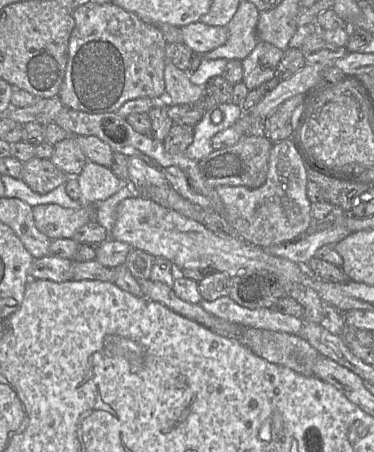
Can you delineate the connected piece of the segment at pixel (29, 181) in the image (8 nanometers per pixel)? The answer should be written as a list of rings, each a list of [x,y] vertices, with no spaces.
[[[34,157],[31,160],[23,163],[22,167],[22,173],[21,173],[21,180],[35,193],[44,195],[49,193],[50,191],[54,190],[58,186],[65,184],[69,178],[74,177],[68,177],[65,173],[60,171],[51,161],[50,159],[41,159]]]

